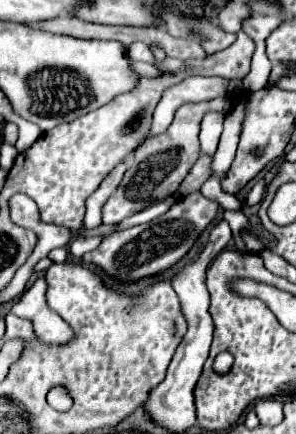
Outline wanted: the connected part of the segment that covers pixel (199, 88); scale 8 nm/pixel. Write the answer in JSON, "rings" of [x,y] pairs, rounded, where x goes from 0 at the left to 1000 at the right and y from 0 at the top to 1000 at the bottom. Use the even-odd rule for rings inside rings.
{"rings":[[[645,173],[618,182],[598,196],[578,196],[578,205],[551,210],[551,224],[517,260],[517,297],[510,311],[551,306],[571,283],[584,279],[591,256],[618,237],[672,237],[672,233],[713,233],[726,224],[767,219],[767,182],[747,177],[686,177],[686,173]]]}

